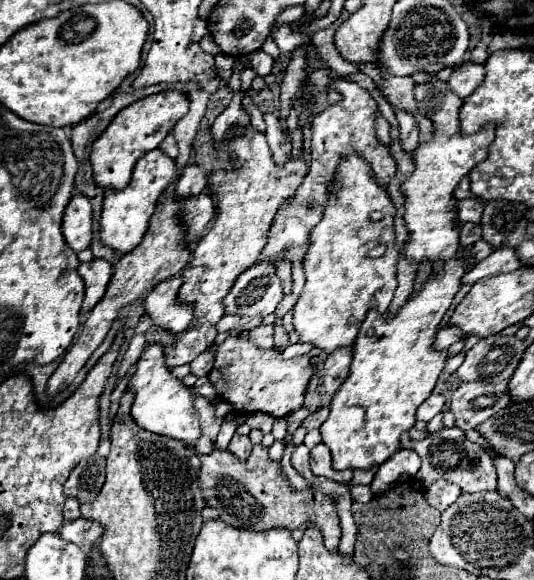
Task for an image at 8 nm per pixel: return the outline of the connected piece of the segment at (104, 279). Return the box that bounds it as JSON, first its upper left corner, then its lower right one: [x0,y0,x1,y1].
[78,258,112,314]

